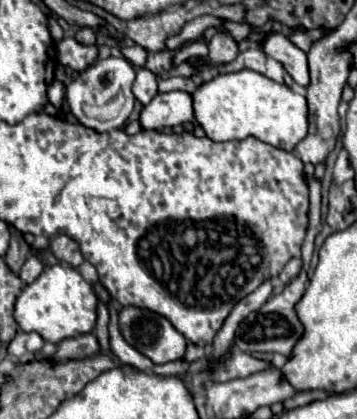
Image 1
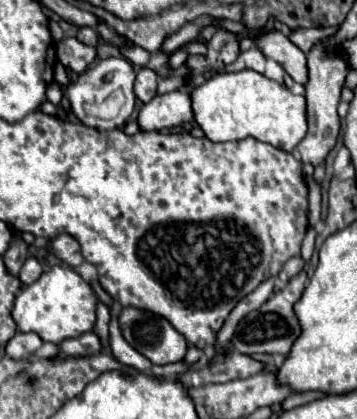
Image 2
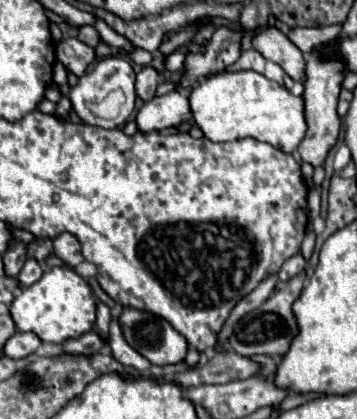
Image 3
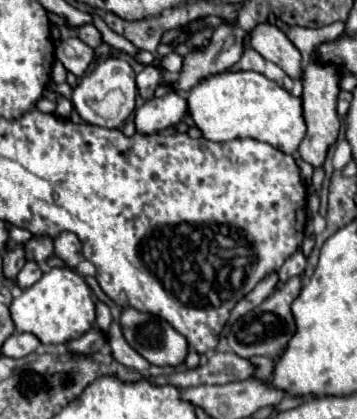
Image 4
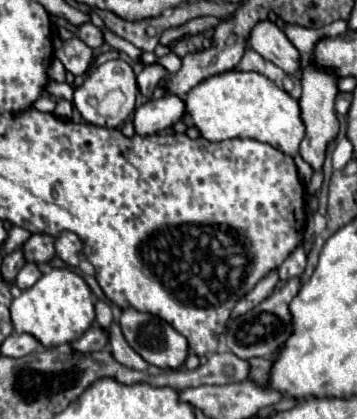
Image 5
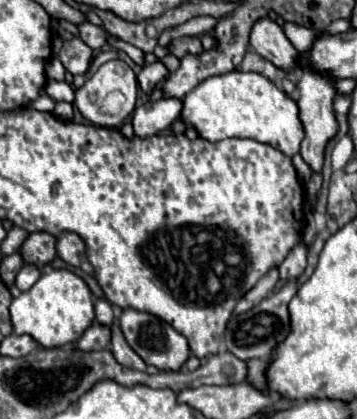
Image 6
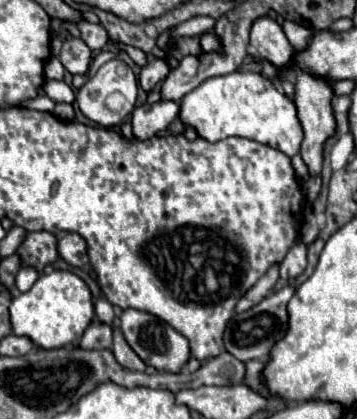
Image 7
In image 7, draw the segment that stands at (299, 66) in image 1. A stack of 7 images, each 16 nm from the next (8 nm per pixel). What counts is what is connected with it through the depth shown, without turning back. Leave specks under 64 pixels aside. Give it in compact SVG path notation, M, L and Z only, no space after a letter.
M268 16L256 20L256 24L252 26L250 50L284 70L292 68L296 56L296 50L288 42L282 28Z

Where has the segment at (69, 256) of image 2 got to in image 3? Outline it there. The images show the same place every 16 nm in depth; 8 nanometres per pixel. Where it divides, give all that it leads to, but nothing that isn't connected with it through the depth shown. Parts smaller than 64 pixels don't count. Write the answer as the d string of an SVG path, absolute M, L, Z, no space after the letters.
M68 232L52 238L52 248L54 248L54 254L72 268L76 268L84 260L80 254L80 244L76 244L76 238L68 236Z

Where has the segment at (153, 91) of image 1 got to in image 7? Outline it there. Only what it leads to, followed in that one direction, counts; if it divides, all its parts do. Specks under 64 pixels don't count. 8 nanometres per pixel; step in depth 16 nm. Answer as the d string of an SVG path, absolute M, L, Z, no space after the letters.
M156 58L152 64L146 64L140 72L140 86L144 88L146 94L152 92L152 88L162 82L166 76L168 76L170 68L166 66L166 62L162 58Z

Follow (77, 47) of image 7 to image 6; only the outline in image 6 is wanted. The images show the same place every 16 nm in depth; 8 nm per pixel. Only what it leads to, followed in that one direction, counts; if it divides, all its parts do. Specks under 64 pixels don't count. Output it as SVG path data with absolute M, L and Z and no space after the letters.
M70 38L64 40L60 52L58 52L60 62L68 72L76 74L86 74L90 62L92 62L92 48L88 48L80 38Z

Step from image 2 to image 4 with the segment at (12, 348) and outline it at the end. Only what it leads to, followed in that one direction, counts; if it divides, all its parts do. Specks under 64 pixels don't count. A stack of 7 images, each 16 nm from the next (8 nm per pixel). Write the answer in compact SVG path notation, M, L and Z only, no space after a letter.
M16 332L4 342L2 352L4 352L4 356L10 356L10 358L24 358L24 356L32 354L38 346L40 346L40 340L36 340L36 336Z

